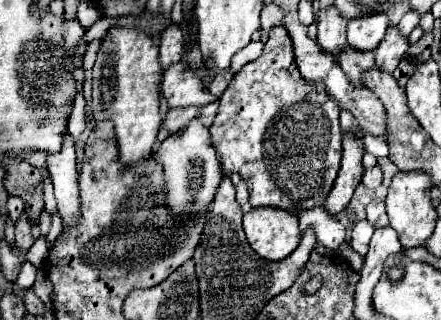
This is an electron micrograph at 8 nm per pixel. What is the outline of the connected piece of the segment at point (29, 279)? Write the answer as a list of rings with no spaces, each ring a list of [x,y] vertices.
[[[22,262],[20,274],[18,274],[18,278],[16,278],[16,286],[20,286],[20,288],[28,288],[28,286],[32,286],[34,280],[36,280],[36,272],[38,272],[38,268],[36,268],[34,264],[30,264],[30,262]]]

